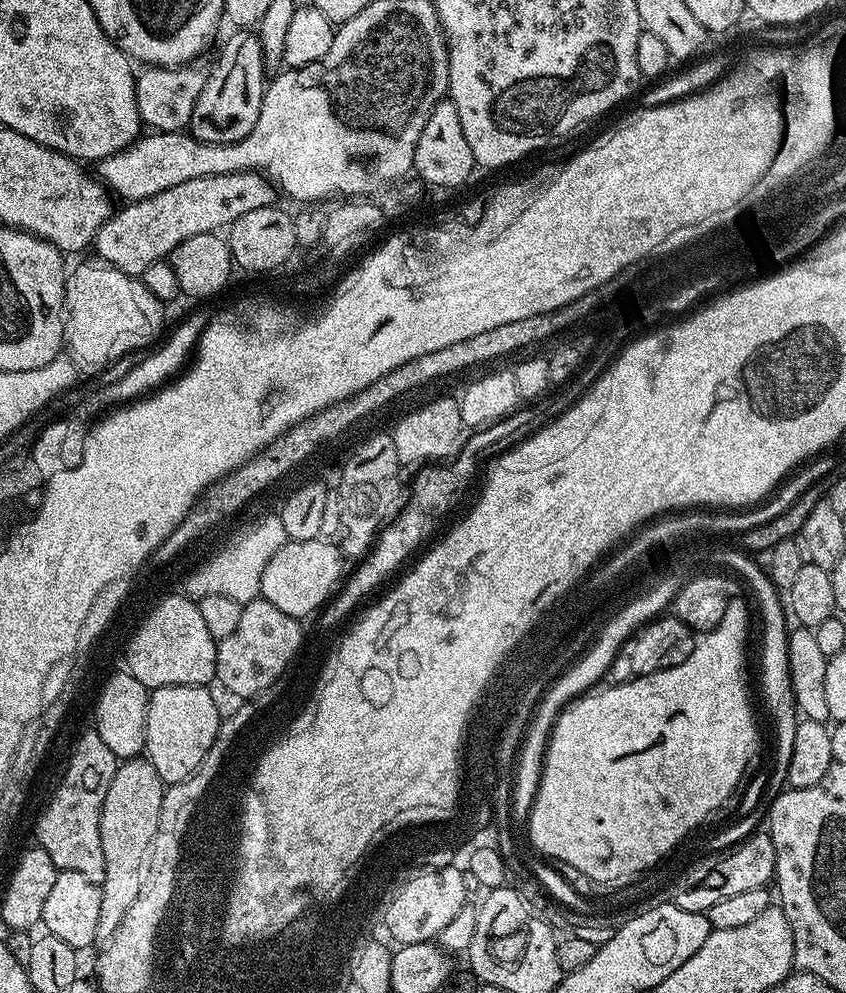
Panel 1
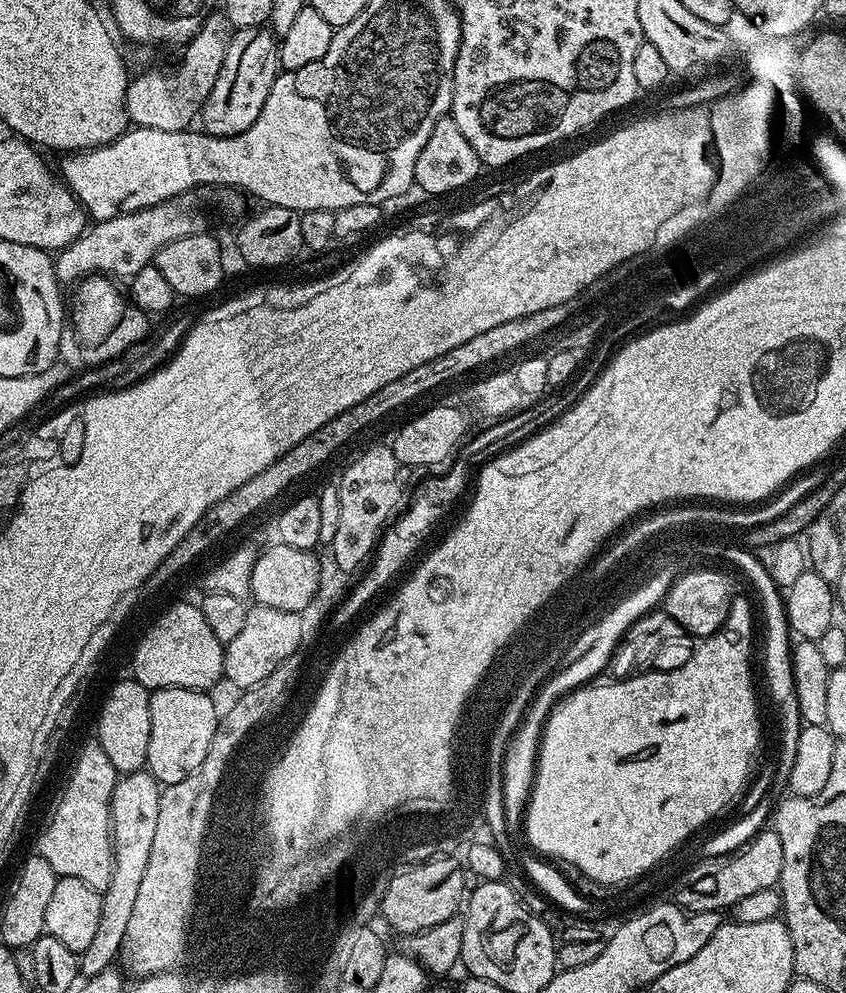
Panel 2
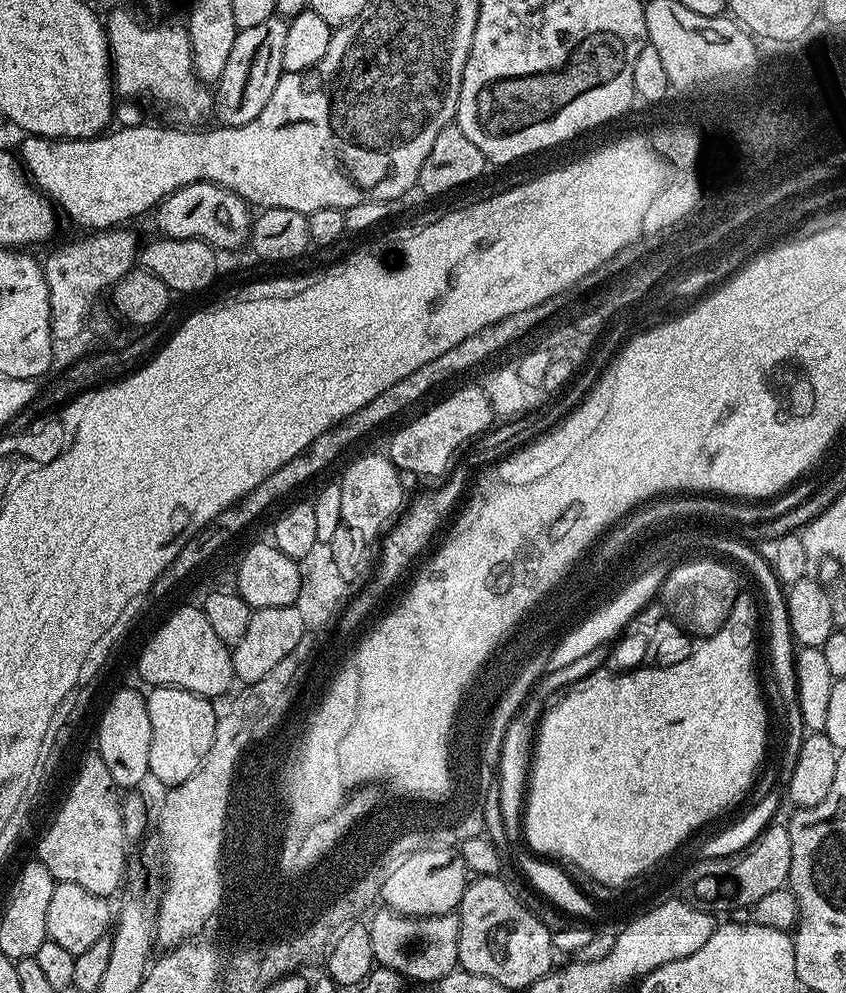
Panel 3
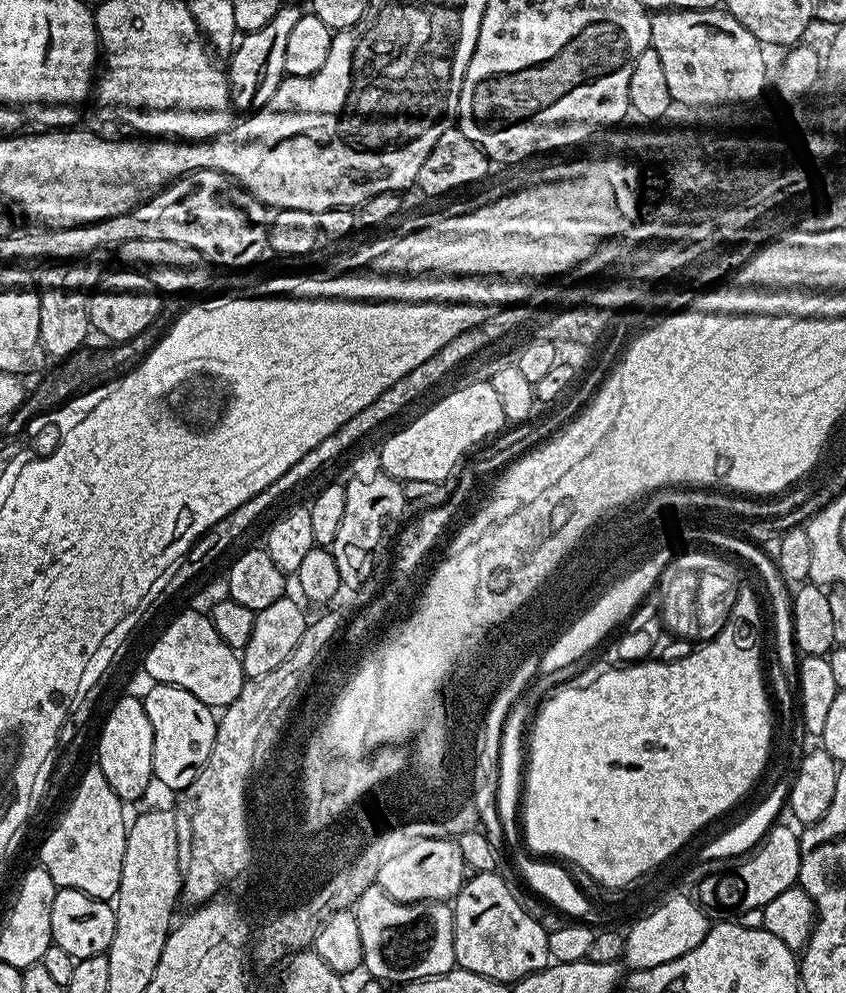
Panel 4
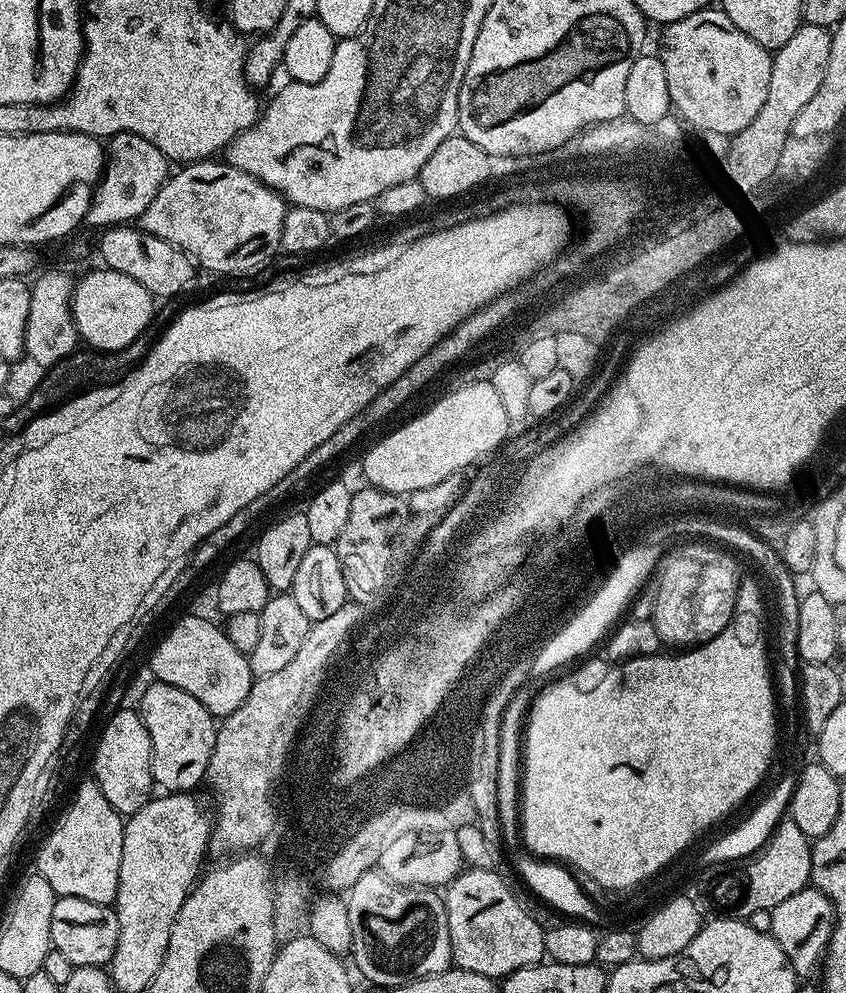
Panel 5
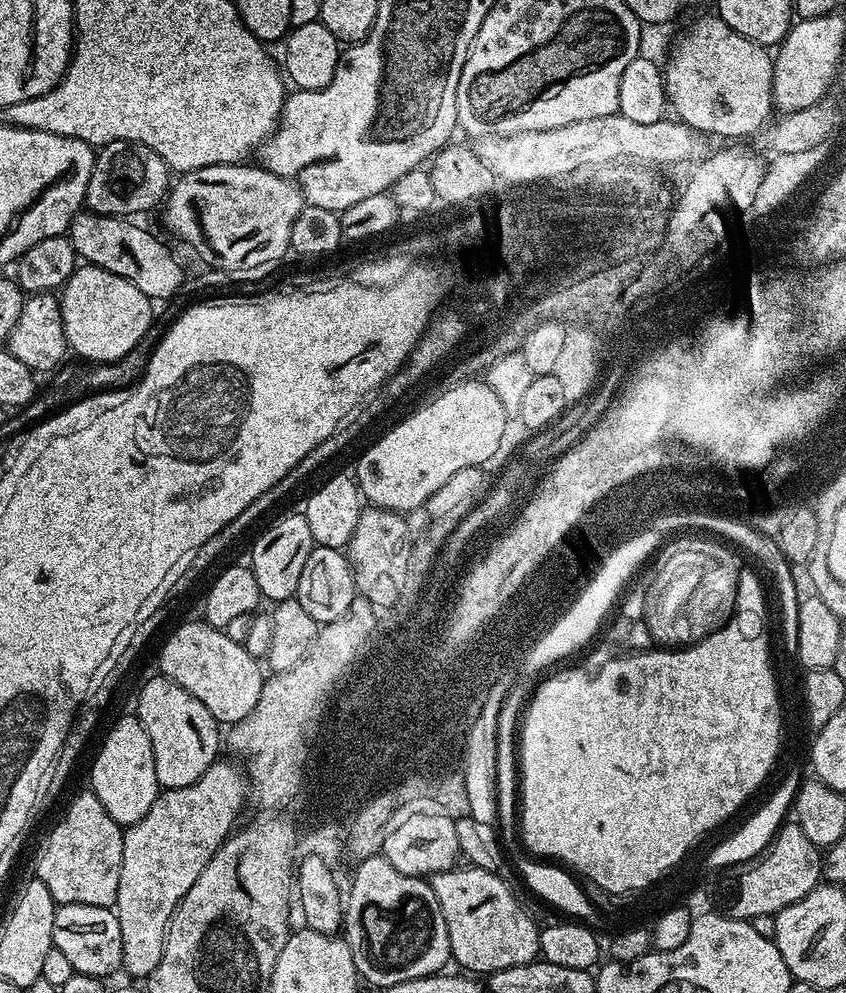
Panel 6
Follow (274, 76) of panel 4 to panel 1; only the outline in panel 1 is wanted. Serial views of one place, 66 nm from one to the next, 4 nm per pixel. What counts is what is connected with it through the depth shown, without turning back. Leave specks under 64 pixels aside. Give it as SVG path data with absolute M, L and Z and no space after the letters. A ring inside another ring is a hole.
M236 30L224 44L216 65L207 73L207 80L194 106L190 135L210 144L233 144L254 130L262 110L266 87L266 61L259 35L252 30Z

